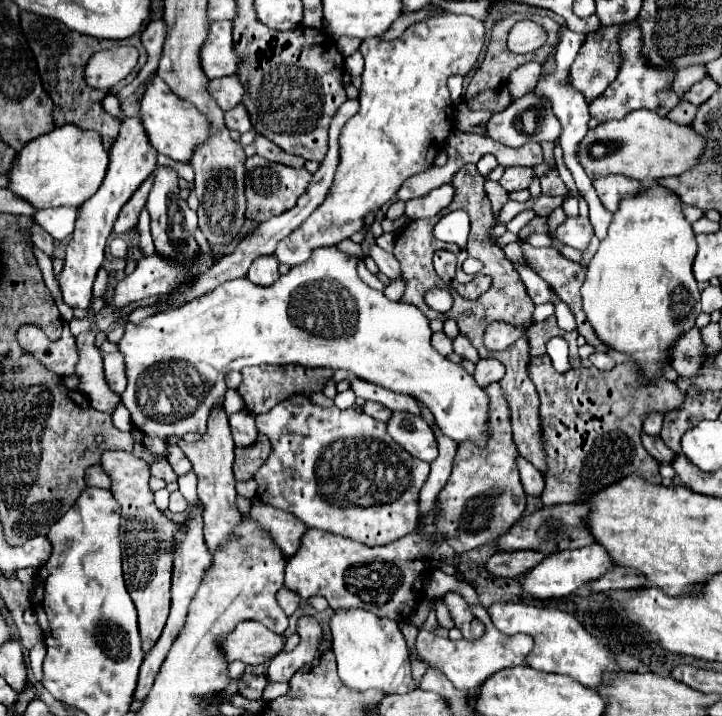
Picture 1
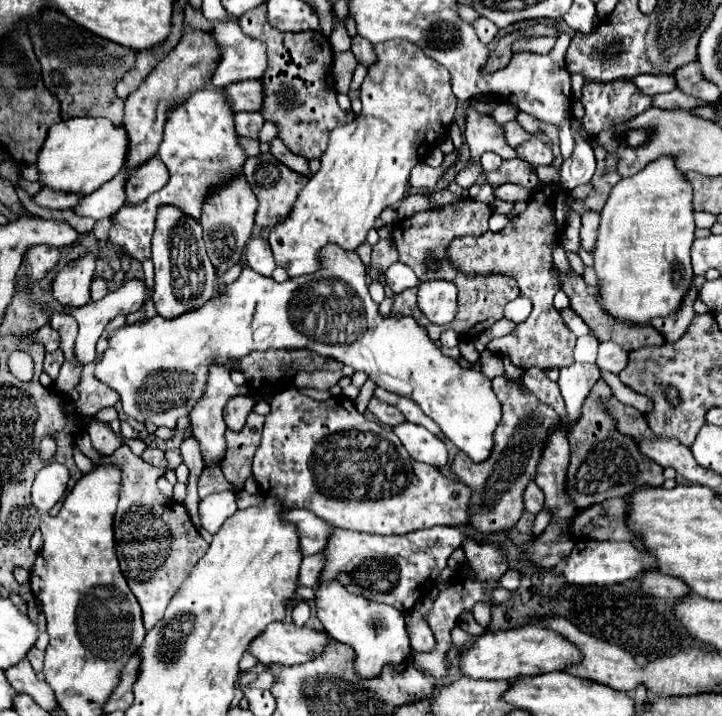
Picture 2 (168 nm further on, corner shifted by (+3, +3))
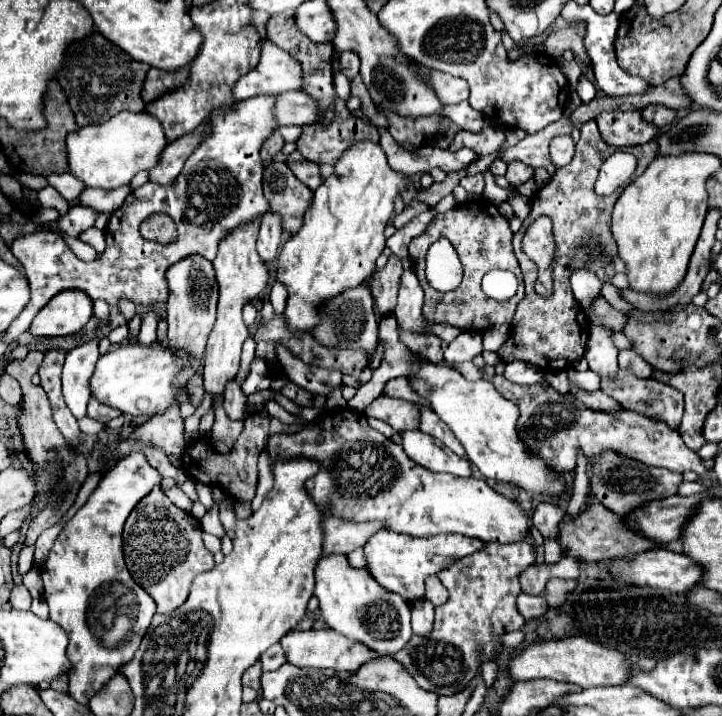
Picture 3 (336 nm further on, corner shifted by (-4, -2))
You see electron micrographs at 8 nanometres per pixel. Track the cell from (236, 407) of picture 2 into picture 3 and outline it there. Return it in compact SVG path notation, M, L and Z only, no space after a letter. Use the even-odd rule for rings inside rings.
M234 379L224 389L224 409L230 419L244 419L246 417L244 405L246 405L246 395L240 391L238 381Z

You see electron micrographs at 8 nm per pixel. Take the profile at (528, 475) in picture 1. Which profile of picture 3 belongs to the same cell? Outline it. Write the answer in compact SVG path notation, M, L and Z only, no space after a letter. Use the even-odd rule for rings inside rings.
M540 503L532 513L534 527L542 533L542 537L548 539L558 539L558 529L562 519L564 519L564 511L554 503Z

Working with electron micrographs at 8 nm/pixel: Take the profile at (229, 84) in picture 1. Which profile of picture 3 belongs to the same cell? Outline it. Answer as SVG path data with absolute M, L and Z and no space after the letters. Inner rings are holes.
M288 91L276 97L278 103L274 107L276 119L280 125L312 125L320 117L318 103L304 91Z

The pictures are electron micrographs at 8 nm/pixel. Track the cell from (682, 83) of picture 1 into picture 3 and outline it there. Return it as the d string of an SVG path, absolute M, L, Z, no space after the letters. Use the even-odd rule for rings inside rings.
M568 1L562 7L560 13L568 23L572 21L584 21L586 23L586 37L584 37L584 45L588 49L588 55L594 63L594 77L596 77L596 85L604 95L610 97L622 97L622 95L638 95L644 93L648 89L648 83L640 77L630 77L626 71L620 69L620 65L616 63L616 53L614 53L614 37L618 31L618 13L608 13L608 15L598 15L590 5L578 5L574 1Z

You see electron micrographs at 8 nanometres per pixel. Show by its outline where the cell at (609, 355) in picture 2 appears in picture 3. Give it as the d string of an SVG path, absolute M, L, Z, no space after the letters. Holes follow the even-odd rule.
M632 349L630 351L622 351L618 361L620 361L620 367L630 369L634 375L638 375L642 379L652 379L654 377L654 369L650 367L650 363L642 355L634 353Z

